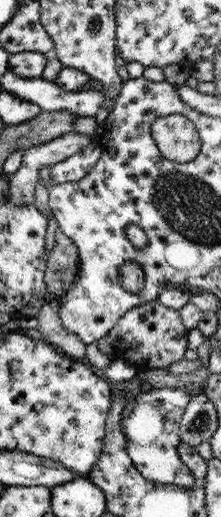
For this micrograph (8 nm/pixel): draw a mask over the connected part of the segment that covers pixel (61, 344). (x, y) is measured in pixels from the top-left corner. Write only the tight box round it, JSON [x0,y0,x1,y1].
[35,301,85,361]

